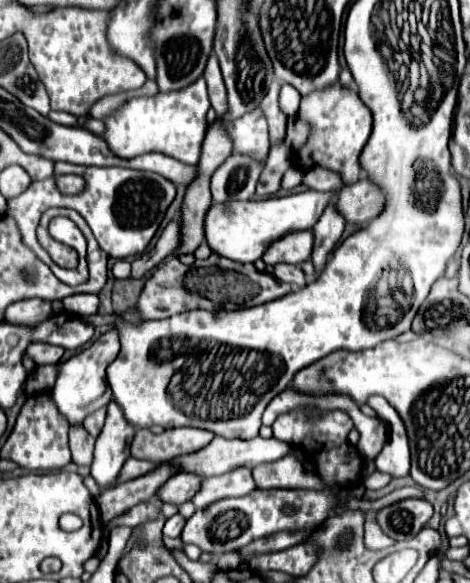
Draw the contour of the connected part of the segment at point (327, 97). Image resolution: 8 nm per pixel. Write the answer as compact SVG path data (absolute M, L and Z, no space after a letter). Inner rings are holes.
M347 68L341 70L339 80L333 82L331 86L325 86L323 90L315 90L301 96L301 108L297 112L297 118L309 122L311 130L305 146L293 154L293 164L303 172L319 166L339 174L345 184L355 184L361 174L359 154L369 140L373 118L367 106L359 100L357 90L347 88L353 84L351 72Z

